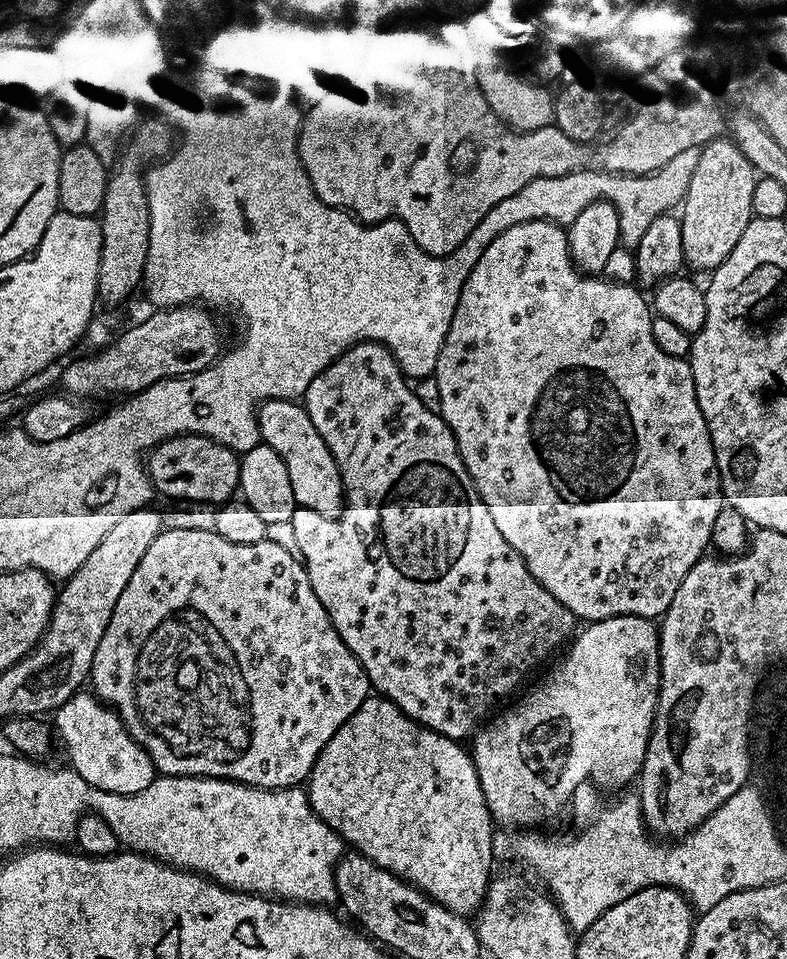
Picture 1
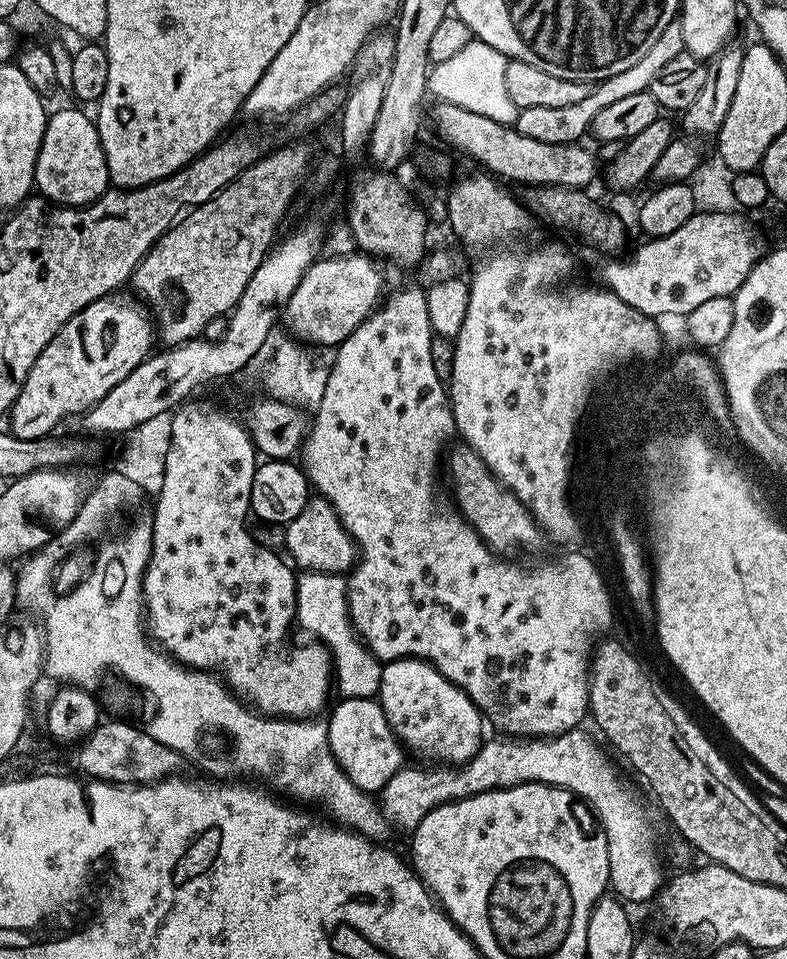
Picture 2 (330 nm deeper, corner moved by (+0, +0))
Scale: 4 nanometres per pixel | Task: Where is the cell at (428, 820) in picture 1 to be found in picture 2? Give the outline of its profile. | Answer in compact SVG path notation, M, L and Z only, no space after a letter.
M389 660L380 670L380 691L378 702L390 722L392 732L409 753L417 752L428 762L443 762L448 766L465 764L480 749L486 739L486 721L480 715L478 706L464 691L426 660Z

